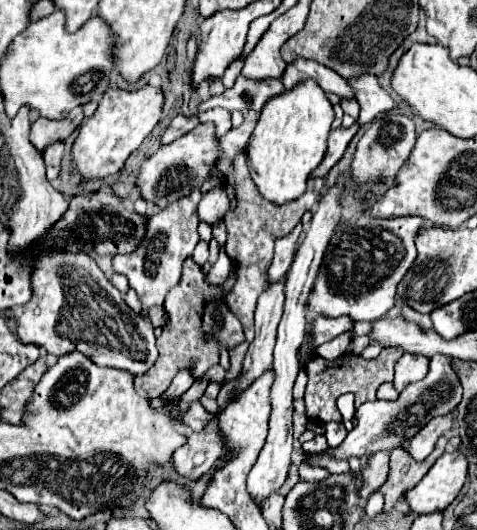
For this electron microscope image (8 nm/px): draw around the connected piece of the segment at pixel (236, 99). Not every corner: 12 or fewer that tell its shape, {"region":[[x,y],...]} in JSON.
{"region":[[238,76],[224,94],[202,102],[200,112],[222,106],[260,112],[286,92],[280,80]]}

